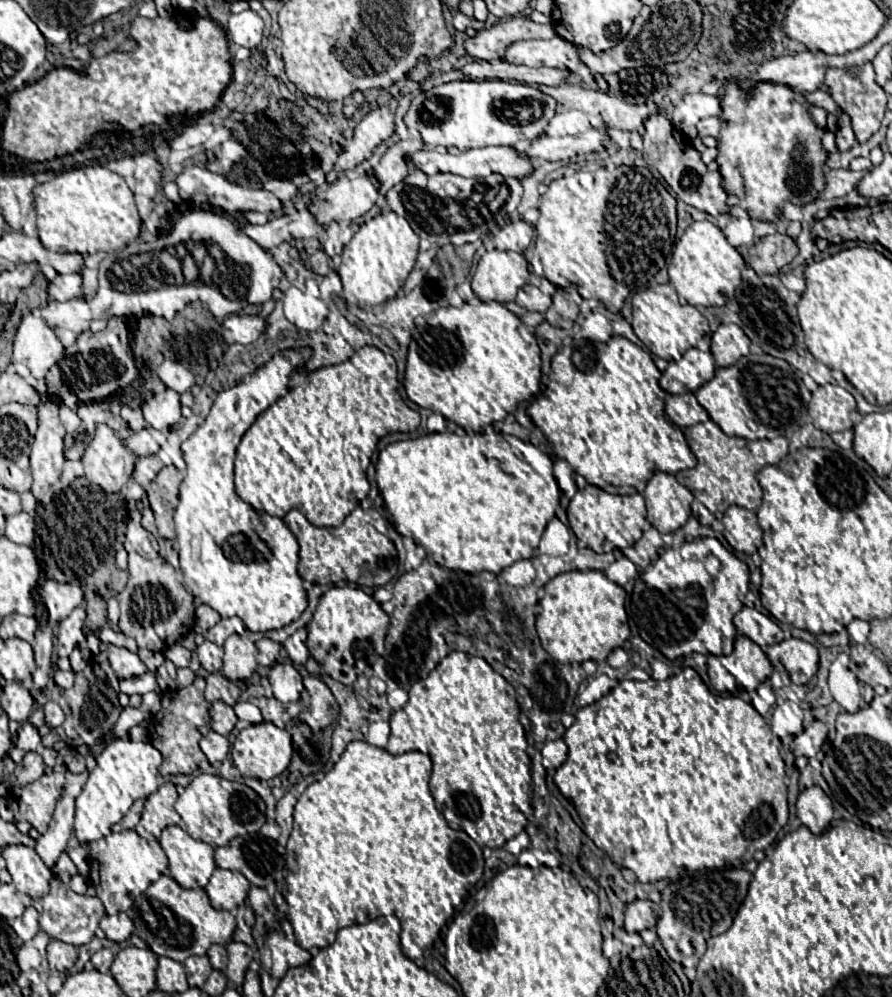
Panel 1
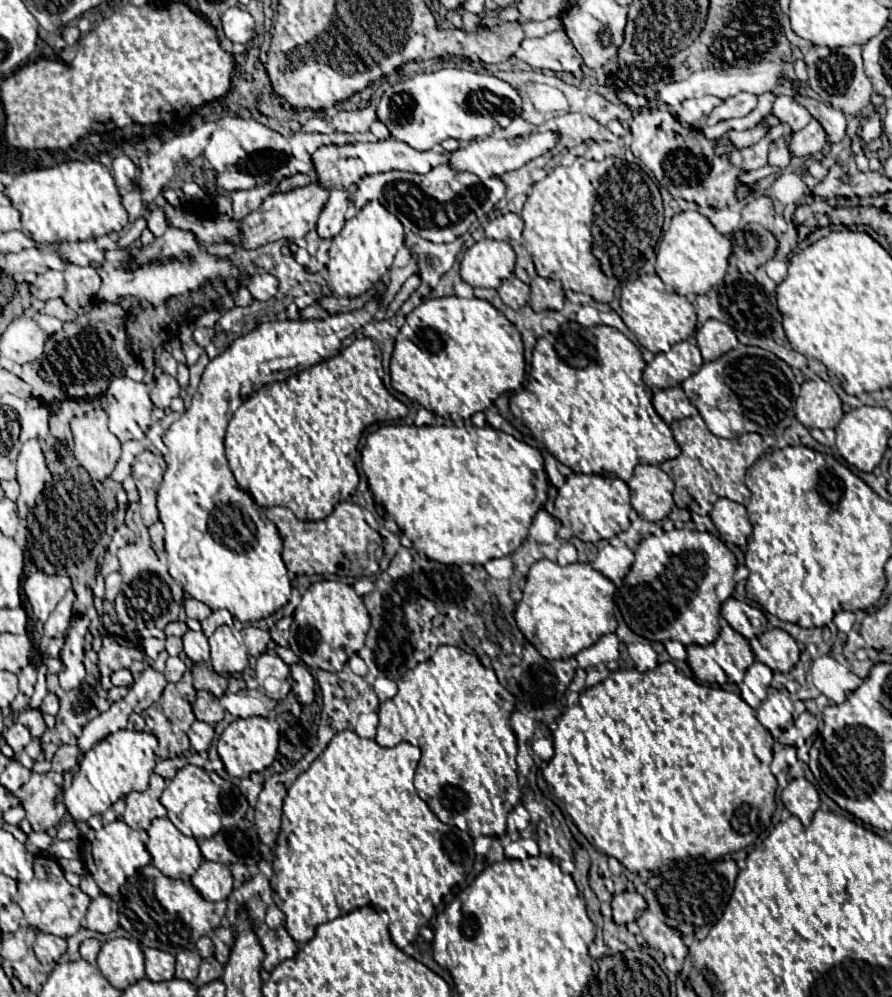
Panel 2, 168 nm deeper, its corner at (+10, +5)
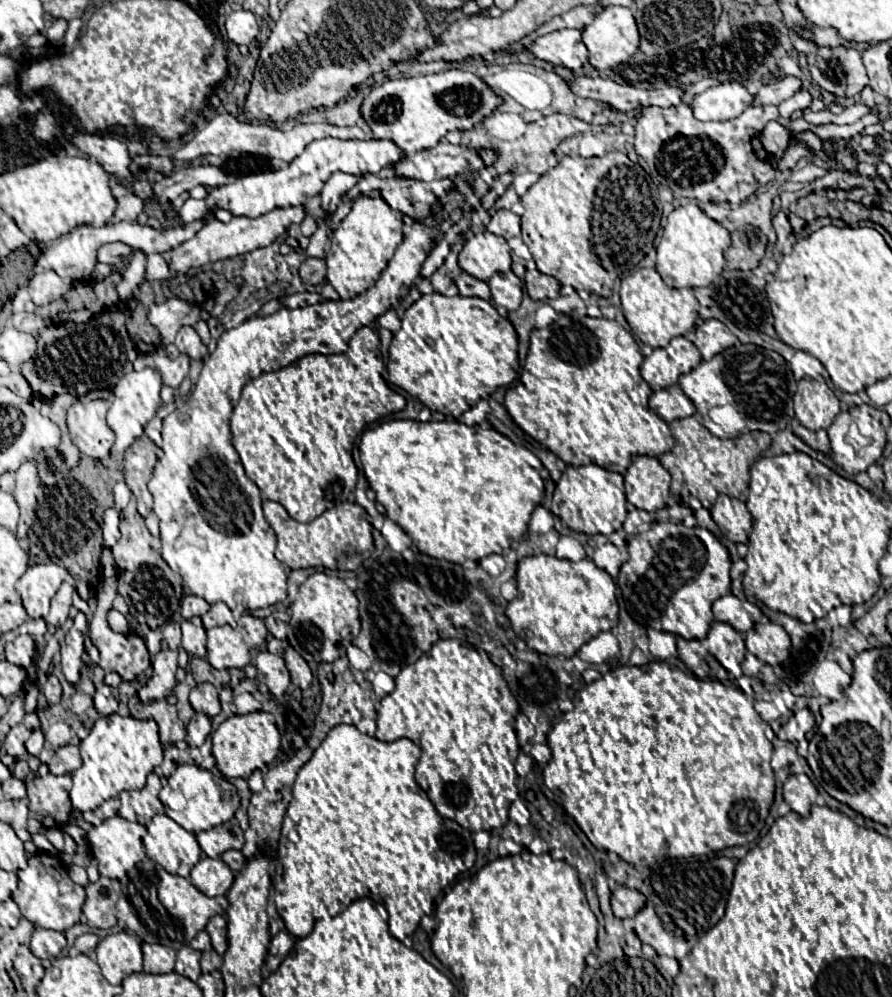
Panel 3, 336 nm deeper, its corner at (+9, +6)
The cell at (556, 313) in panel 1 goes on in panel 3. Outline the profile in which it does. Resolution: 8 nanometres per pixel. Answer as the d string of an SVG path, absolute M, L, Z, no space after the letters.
M527 264L527 274L525 274L525 286L527 292L533 300L553 300L559 296L561 284L547 274L541 274L535 264Z

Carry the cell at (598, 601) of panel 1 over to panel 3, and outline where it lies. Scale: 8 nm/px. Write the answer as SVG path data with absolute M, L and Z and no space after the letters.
M545 554L529 556L519 562L515 578L519 594L509 602L505 614L517 636L521 636L535 652L547 656L563 654L571 658L579 646L591 640L597 632L617 626L619 606L615 598L615 582L589 558L571 562Z

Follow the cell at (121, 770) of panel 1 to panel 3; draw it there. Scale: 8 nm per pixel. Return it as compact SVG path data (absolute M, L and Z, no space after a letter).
M119 714L99 716L89 736L81 740L83 766L71 774L71 802L79 812L95 810L103 802L117 798L123 790L139 790L145 786L145 778L153 768L163 762L163 746L159 742L157 724L153 720L123 718Z

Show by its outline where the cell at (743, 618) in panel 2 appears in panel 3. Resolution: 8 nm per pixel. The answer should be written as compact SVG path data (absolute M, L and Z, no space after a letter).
M733 594L719 598L713 604L713 614L717 620L731 624L739 632L751 630L762 617L762 611L746 599L739 599Z

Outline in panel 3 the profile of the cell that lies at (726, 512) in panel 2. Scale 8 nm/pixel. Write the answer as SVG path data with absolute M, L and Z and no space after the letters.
M719 494L711 508L711 516L721 528L721 532L731 540L731 542L747 542L751 530L753 530L753 520L751 514L745 506L745 502L737 498L729 498L725 494Z

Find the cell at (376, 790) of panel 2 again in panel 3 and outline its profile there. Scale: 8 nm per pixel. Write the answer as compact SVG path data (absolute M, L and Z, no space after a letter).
M339 724L299 770L277 846L277 860L283 866L283 886L275 888L277 912L295 938L305 938L325 913L333 917L353 900L379 895L389 912L391 934L397 940L405 940L415 932L421 916L433 914L435 900L455 876L475 864L471 832L455 820L439 816L421 788L415 792L413 772L419 756L421 748L407 738L381 742L361 734L355 726Z

